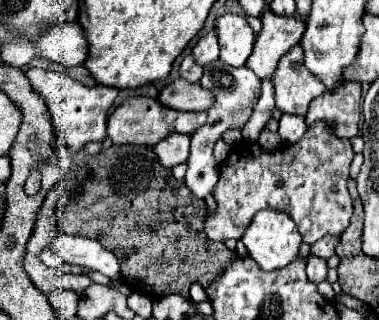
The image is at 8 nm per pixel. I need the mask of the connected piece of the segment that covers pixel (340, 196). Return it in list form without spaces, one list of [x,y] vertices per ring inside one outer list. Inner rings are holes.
[[[314,122],[302,140],[272,152],[264,152],[256,142],[232,146],[226,162],[220,164],[222,178],[214,192],[216,214],[206,218],[206,236],[218,242],[242,238],[254,214],[264,208],[286,212],[310,246],[328,234],[342,234],[354,212],[346,188],[352,156],[350,140],[338,138],[328,122]]]

